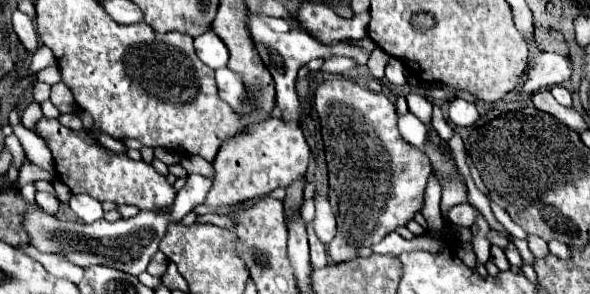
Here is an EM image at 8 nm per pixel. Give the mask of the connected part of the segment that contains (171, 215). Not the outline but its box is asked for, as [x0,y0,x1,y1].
[20,174,212,276]

